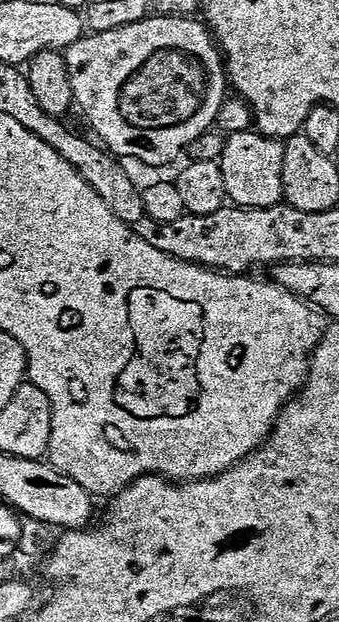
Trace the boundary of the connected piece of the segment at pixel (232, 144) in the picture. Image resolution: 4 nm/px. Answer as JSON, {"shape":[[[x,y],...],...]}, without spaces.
{"shape":[[[258,131],[232,133],[227,137],[221,158],[225,187],[232,206],[241,209],[268,209],[283,201],[285,144]]]}

